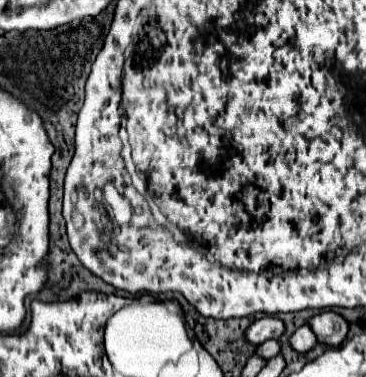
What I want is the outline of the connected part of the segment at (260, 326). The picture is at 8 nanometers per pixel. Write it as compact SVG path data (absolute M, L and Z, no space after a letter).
M265 316L261 320L255 320L247 330L245 330L245 340L249 344L263 344L265 340L273 340L273 338L279 338L283 334L285 326L281 320L277 318L271 318L271 316Z

